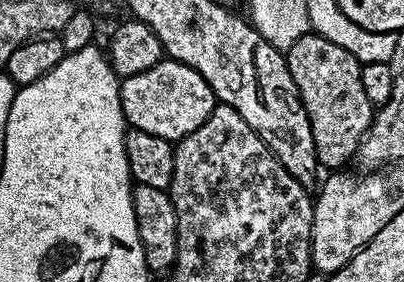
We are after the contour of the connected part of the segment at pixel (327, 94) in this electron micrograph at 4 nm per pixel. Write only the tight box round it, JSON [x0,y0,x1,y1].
[287,34,373,170]

